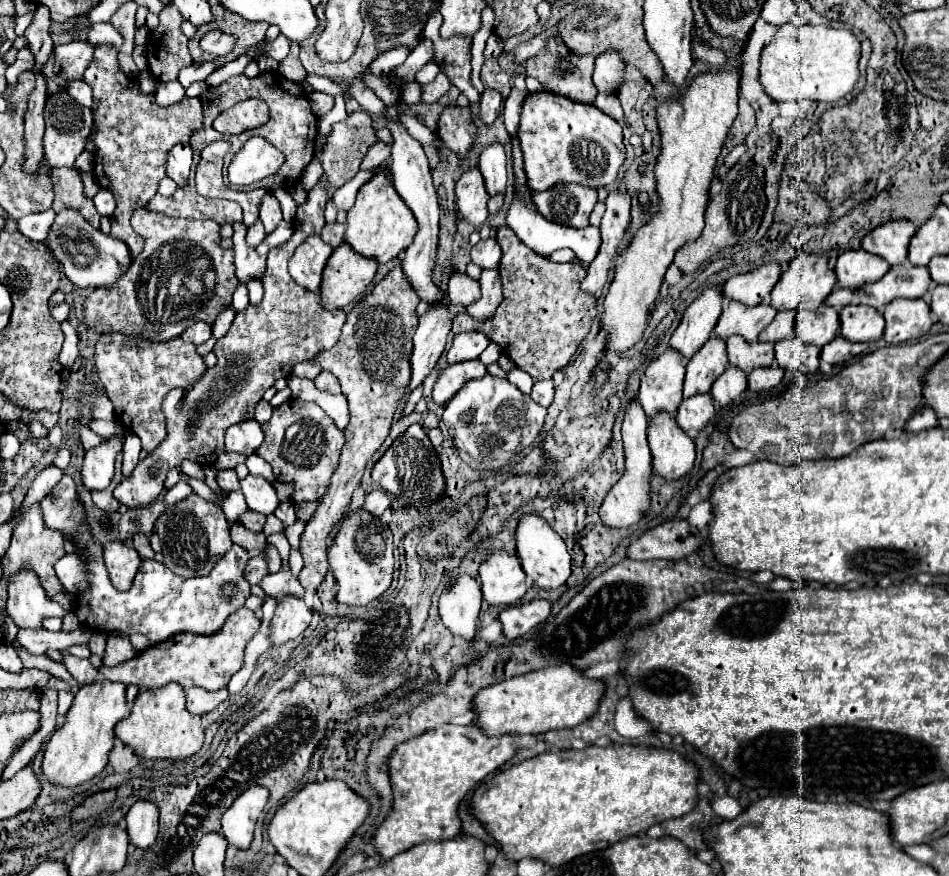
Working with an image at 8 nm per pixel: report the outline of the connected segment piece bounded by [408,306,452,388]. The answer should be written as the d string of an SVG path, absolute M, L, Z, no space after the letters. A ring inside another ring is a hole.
M432 306L420 318L420 324L414 334L414 350L410 358L412 374L408 386L420 386L424 378L432 372L438 358L444 352L446 336L452 328L452 316L446 306Z

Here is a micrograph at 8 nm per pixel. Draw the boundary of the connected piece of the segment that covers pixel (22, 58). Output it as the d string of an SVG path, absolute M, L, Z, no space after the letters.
M26 45L22 49L19 50L16 57L16 62L11 64L6 70L6 79L8 82L8 86L13 88L18 80L18 76L25 71L31 70L34 66L34 57Z

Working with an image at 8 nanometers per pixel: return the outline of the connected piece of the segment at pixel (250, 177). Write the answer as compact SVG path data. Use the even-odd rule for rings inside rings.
M262 136L250 138L244 148L234 156L228 166L228 180L232 184L254 184L264 176L272 176L280 170L284 156Z

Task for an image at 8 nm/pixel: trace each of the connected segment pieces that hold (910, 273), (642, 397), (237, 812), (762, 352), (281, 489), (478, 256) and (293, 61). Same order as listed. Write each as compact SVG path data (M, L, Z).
M892 266L884 278L870 286L862 286L858 290L834 288L824 304L832 306L834 310L842 310L850 304L864 304L882 312L888 302L896 298L922 298L930 284L932 278L924 266Z
M666 350L644 372L640 382L638 400L652 420L660 412L676 416L684 388L684 362L674 350Z
M252 786L242 792L234 804L222 816L222 832L228 844L238 850L248 850L254 840L254 830L264 806L268 802L268 790L264 786Z
M734 336L726 340L728 360L732 366L750 374L756 368L768 368L774 362L774 346L766 342L748 344L744 338Z
M275 481L274 486L276 488L277 496L280 502L287 502L289 498L292 498L292 494L294 492L293 484Z
M488 238L488 240L480 240L470 250L470 256L472 256L472 262L478 264L480 268L498 270L500 258L502 258L502 250L500 250L500 246L498 246L498 242L494 238Z
M292 42L292 50L290 50L288 58L286 58L284 62L280 62L278 72L280 72L284 78L292 80L292 82L302 82L302 80L306 78L304 68L302 68L302 62L300 62L300 46L298 46L296 42Z

